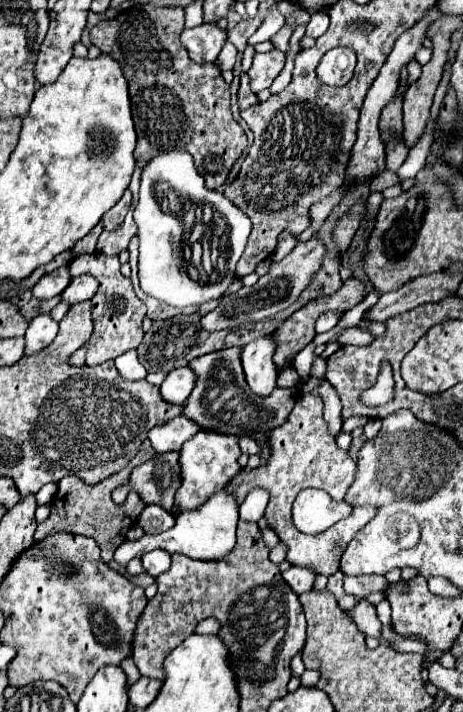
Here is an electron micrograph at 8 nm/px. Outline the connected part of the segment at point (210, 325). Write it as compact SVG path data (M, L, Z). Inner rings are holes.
M317 238L299 242L291 250L291 254L287 254L279 262L273 262L269 266L269 272L265 276L261 276L255 286L241 286L237 292L223 296L219 300L217 308L201 318L201 328L207 332L217 332L217 330L235 328L235 326L241 326L247 322L259 322L265 318L273 318L277 312L283 312L297 300L297 296L307 288L313 274L321 268L323 252L325 252L323 244Z

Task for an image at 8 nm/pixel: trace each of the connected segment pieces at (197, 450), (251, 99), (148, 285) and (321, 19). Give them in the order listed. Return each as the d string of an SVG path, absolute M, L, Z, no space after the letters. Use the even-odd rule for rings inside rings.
M199 430L179 452L179 466L181 466L181 486L175 494L175 516L179 516L183 510L197 510L203 506L215 492L225 488L229 478L241 470L237 464L237 458L241 456L237 438L229 438L225 434L205 434Z
M241 72L241 86L239 86L239 92L237 92L237 102L239 102L241 110L259 102L257 94L251 92L251 88L249 88L249 76L245 72Z
M171 150L171 152L159 154L159 158L153 158L153 160L155 162L149 162L143 168L139 204L135 208L135 224L139 230L137 236L139 236L141 290L175 308L187 308L187 306L197 306L197 304L203 304L209 300L217 300L235 282L235 266L241 258L247 236L251 232L251 220L221 192L205 188L205 180L195 170L193 158L189 158L187 152ZM205 204L209 204L213 210L217 210L229 226L227 274L225 274L225 278L219 278L213 284L199 284L199 282L191 280L185 270L185 260L183 260L183 232L185 232L183 216L187 214L189 208L205 206Z
M317 12L317 14L311 14L311 22L307 24L307 36L313 36L313 38L319 38L325 34L325 30L329 28L329 16L327 12Z

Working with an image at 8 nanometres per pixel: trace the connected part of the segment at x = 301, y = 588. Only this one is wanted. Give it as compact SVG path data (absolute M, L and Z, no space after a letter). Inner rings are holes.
M291 566L289 570L283 572L283 578L293 588L295 594L303 594L313 588L315 572L309 566Z

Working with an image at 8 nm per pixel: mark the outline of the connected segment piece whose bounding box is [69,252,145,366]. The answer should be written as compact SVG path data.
M93 252L93 254L81 254L77 258L71 260L69 264L69 274L71 278L75 276L83 276L83 274L91 274L99 280L99 290L97 294L91 298L93 302L93 334L89 338L89 342L85 342L77 352L73 352L73 356L69 358L69 362L73 366L97 366L103 364L107 360L117 358L119 354L137 348L143 340L143 330L141 324L145 320L145 304L135 296L133 292L133 284L127 276L121 274L121 262L117 256L107 256L101 252Z

